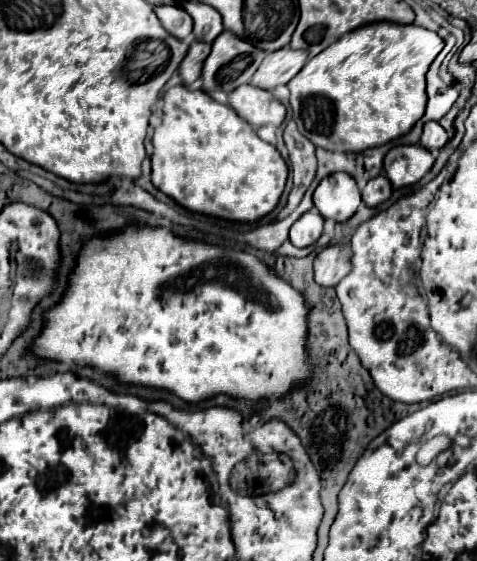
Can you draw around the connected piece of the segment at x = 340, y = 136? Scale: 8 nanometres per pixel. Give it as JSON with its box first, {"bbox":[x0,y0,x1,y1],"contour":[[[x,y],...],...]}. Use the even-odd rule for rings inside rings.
{"bbox":[288,22,444,152],"contour":[[[376,22],[342,36],[288,82],[292,120],[316,146],[360,152],[408,134],[426,110],[426,72],[444,40],[414,24]]]}

